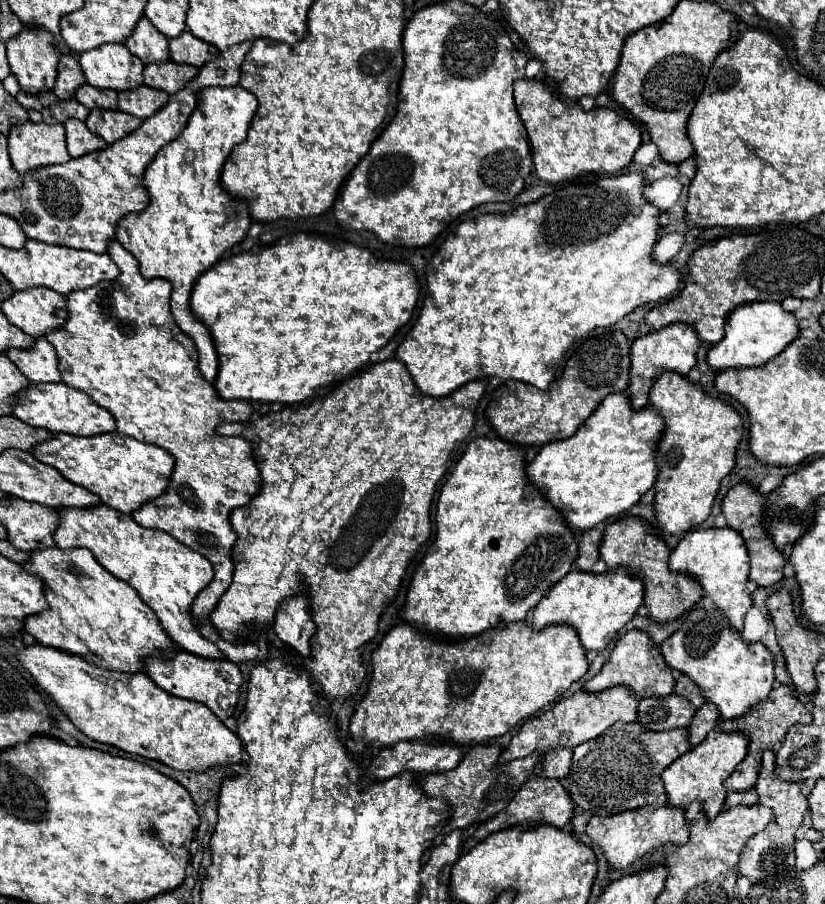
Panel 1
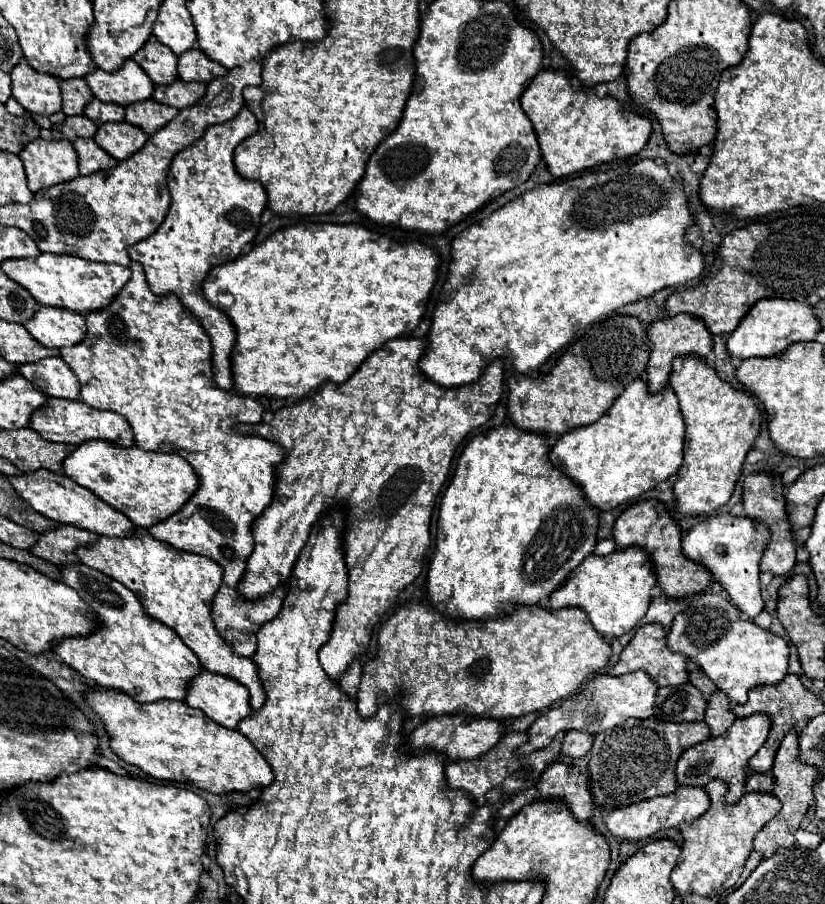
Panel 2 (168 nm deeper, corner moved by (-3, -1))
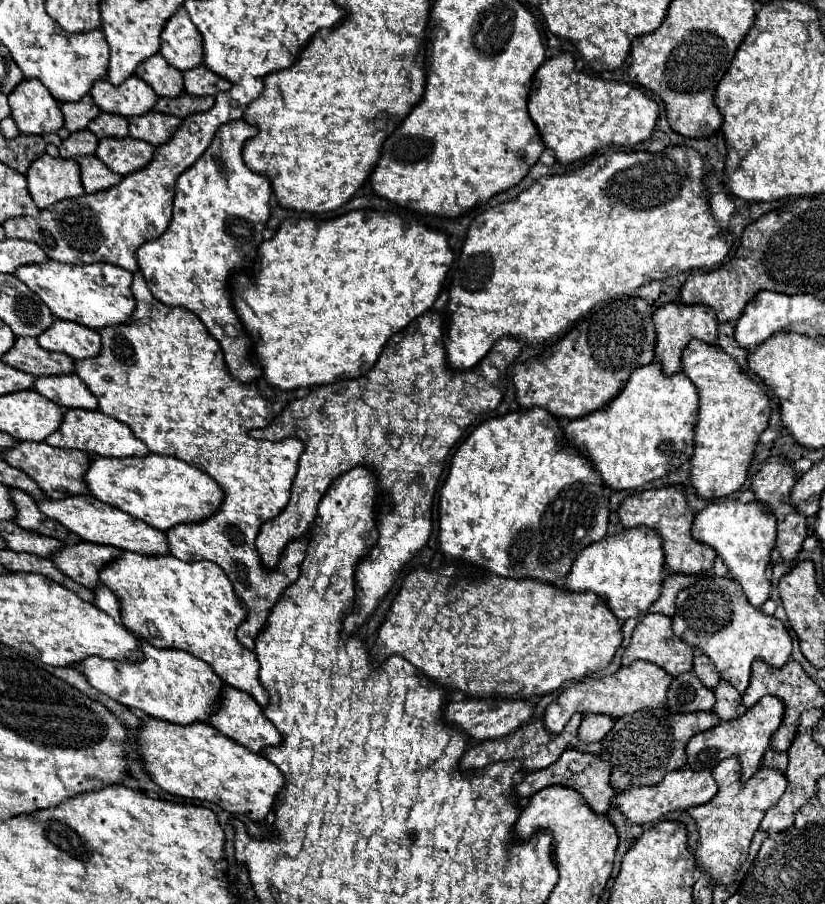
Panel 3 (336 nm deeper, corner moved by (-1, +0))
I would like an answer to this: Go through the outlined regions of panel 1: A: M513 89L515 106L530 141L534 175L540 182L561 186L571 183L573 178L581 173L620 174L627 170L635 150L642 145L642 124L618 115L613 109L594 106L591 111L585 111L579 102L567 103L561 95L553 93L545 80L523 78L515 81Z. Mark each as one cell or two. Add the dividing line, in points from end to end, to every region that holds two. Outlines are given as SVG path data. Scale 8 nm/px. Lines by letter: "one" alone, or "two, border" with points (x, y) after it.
A: one

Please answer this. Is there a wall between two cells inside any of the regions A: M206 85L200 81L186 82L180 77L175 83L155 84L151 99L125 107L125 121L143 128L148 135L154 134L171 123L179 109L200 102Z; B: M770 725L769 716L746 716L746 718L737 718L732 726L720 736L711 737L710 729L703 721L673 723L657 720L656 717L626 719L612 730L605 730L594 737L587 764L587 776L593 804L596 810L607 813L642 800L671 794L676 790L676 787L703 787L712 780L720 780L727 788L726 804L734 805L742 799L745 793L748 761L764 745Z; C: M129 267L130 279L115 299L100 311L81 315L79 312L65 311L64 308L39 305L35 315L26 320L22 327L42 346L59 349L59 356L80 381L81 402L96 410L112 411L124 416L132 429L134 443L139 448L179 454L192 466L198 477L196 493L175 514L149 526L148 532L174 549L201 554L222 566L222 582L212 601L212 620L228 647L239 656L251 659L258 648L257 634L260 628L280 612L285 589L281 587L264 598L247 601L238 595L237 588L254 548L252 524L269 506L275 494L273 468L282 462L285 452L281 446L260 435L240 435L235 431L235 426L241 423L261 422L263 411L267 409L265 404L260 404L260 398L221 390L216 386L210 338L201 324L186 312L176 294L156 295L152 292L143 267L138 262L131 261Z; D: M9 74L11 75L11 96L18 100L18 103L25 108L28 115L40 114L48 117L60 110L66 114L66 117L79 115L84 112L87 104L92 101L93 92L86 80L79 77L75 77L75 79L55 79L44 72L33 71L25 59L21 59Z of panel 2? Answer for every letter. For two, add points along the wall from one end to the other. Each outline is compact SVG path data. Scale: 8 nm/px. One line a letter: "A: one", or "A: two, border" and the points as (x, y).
A: two, border (151, 99), (153, 98), (159, 103), (179, 108)
B: two, border (711, 737), (688, 747), (679, 756), (674, 770), (677, 786)
C: two, border (85, 315), (86, 331), (81, 340), (77, 343), (58, 348)
D: two, border (62, 80), (59, 83), (61, 109)

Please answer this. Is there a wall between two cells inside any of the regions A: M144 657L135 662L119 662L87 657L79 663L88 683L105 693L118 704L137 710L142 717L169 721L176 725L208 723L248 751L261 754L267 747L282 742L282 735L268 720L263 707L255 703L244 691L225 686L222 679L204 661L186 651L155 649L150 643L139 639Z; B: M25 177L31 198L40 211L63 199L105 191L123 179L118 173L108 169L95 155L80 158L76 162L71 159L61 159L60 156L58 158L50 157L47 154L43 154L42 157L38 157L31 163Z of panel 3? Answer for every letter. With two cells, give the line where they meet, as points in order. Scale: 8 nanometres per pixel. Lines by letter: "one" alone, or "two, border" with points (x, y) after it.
A: two, border (224, 685), (221, 698), (218, 701), (218, 710), (207, 722)
B: two, border (77, 162), (80, 182), (85, 193)

